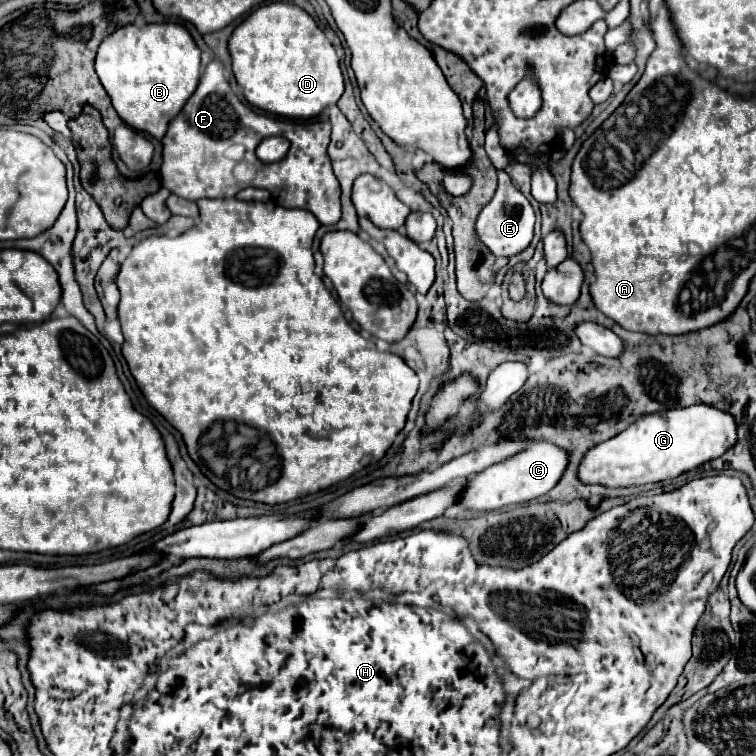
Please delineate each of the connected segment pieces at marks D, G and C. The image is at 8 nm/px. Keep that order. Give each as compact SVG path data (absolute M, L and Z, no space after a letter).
M273 2L253 10L229 38L231 68L245 100L269 114L309 120L343 94L343 74L335 48L317 22L295 4Z
M693 404L665 412L645 414L627 430L593 446L577 468L583 484L601 484L607 488L627 488L655 484L677 478L709 460L723 456L737 442L737 422L729 412L715 406Z
M547 442L529 444L525 450L513 454L513 456L485 468L483 472L475 474L473 478L469 478L467 484L463 486L457 502L463 508L473 510L473 512L499 510L505 506L531 502L531 500L547 494L559 482L559 476L563 474L567 460L569 460L569 454L563 452L563 448L555 448L553 444L547 444Z

